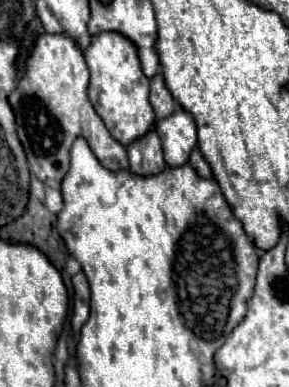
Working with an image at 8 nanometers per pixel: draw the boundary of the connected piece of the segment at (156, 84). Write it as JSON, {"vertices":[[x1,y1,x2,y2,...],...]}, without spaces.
{"vertices":[[156,73,150,79,150,103,154,107,156,119,164,119,164,117,168,117,176,109,176,101,174,101,172,93,168,91,162,73]]}

